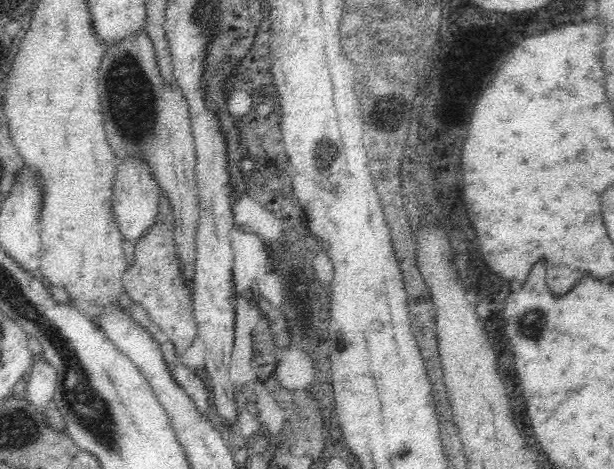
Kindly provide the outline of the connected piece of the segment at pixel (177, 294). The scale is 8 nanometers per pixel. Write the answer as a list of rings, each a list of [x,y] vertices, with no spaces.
[[[160,197],[159,215],[146,236],[134,245],[132,264],[122,275],[122,286],[133,305],[140,305],[148,318],[171,340],[174,351],[181,357],[198,333],[193,313],[191,288],[183,284],[179,259],[173,247],[173,213],[167,198]]]

